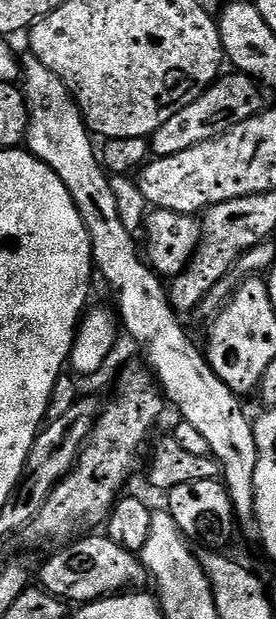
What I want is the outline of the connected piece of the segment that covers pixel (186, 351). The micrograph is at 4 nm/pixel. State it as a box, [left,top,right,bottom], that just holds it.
[20,55,258,522]

